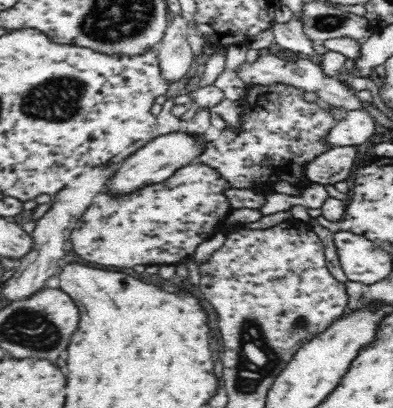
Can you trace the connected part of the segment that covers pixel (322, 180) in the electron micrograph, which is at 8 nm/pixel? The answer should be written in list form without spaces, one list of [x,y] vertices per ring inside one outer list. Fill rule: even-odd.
[[[357,146],[332,147],[307,162],[303,173],[311,184],[335,185],[354,173],[356,154]]]

